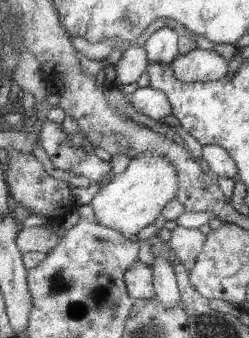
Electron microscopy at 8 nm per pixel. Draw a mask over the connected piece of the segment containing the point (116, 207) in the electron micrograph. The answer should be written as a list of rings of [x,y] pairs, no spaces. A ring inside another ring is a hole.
[[[157,151],[141,153],[139,158],[131,160],[125,172],[111,177],[111,182],[101,187],[89,204],[94,211],[92,220],[129,237],[138,236],[142,229],[153,224],[180,189],[176,168]]]

